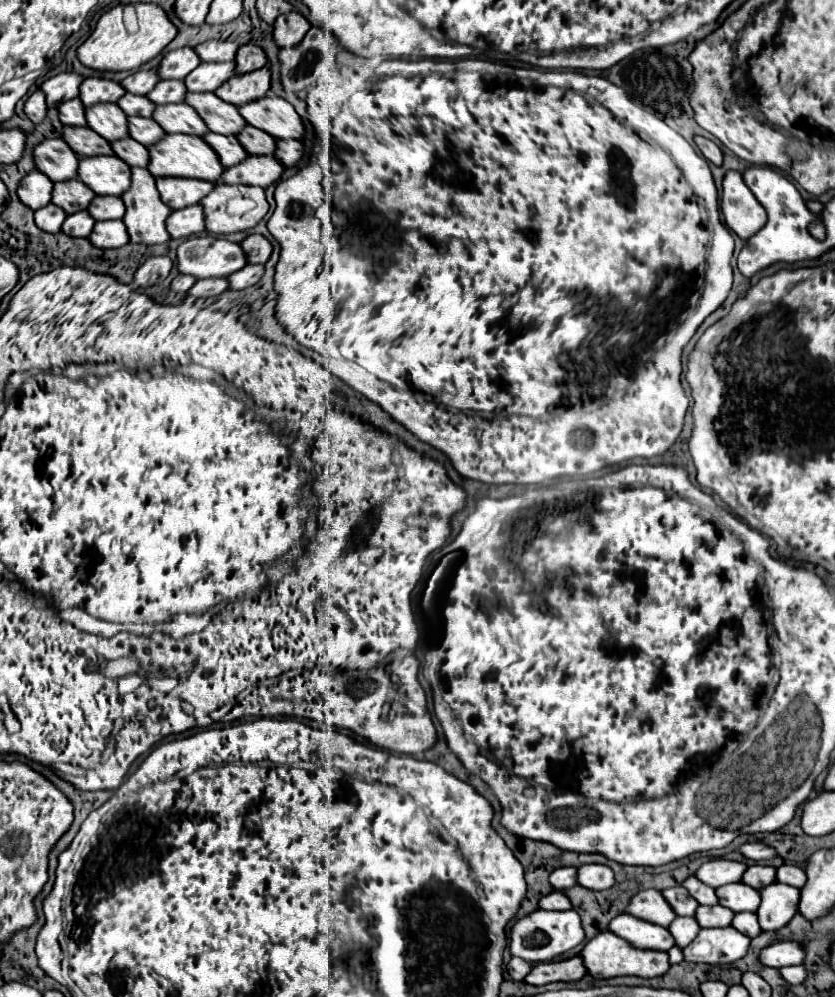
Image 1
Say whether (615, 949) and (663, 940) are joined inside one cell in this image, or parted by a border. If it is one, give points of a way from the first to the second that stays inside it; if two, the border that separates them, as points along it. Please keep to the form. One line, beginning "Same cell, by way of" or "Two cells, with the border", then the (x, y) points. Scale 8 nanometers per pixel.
Two cells, with the border (607, 931), (612, 932), (612, 935), (618, 936), (620, 939), (626, 940), (629, 944), (631, 944), (633, 948), (647, 949), (648, 951), (667, 952)

